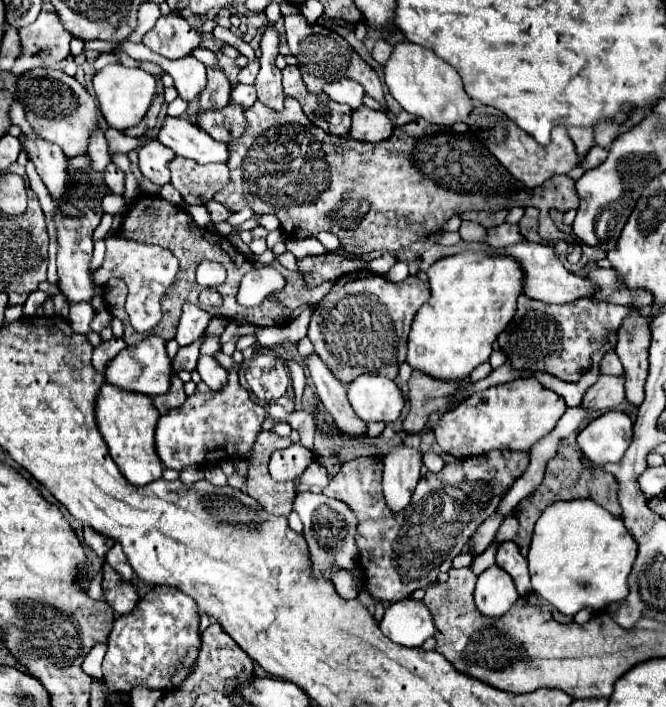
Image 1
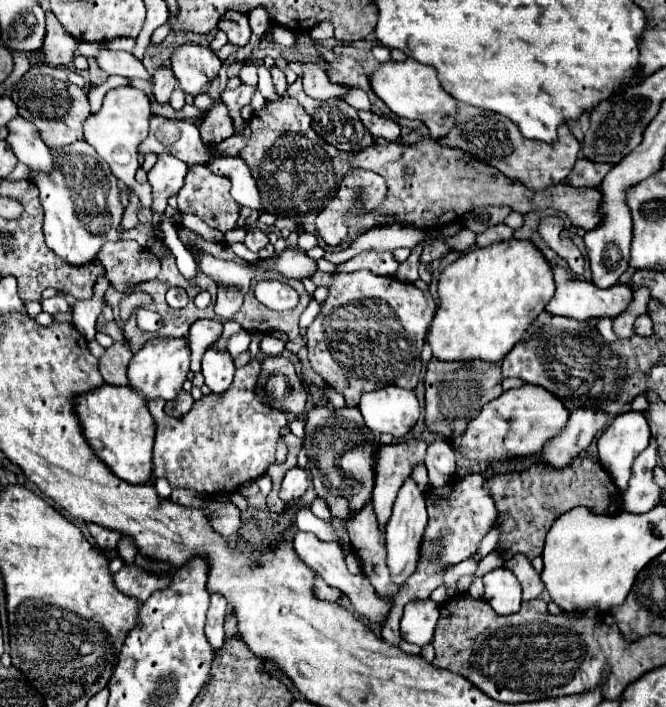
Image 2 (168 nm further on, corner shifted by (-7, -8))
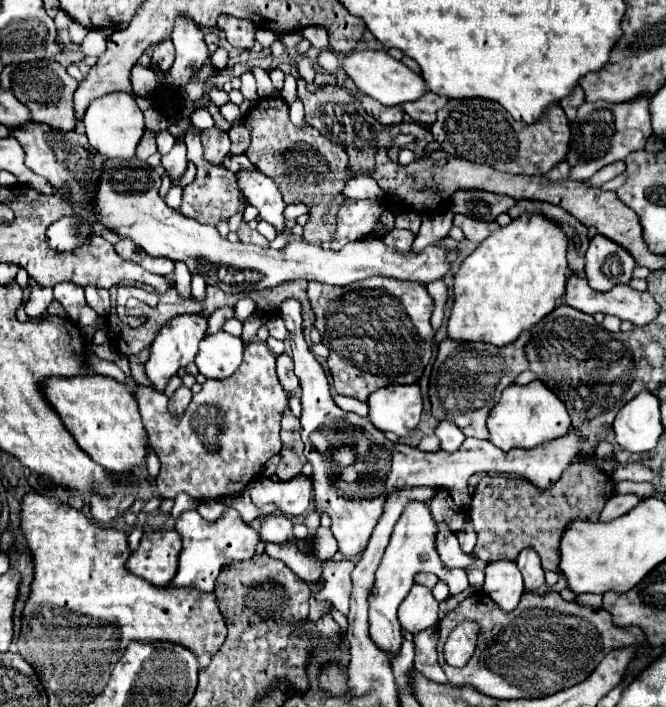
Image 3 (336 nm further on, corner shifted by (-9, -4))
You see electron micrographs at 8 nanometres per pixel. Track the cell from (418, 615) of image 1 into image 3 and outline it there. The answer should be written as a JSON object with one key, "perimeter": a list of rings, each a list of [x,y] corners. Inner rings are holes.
{"perimeter":[[[414,585],[398,609],[402,627],[410,633],[420,633],[438,621],[438,601],[424,585]]]}

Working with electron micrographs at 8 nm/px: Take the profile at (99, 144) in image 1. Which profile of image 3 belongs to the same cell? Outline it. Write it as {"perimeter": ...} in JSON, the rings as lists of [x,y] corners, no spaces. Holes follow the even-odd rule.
{"perimeter":[[[136,65],[131,71],[130,80],[132,83],[132,89],[138,97],[146,97],[148,93],[152,93],[152,91],[158,89],[156,73],[154,73],[150,67]]]}

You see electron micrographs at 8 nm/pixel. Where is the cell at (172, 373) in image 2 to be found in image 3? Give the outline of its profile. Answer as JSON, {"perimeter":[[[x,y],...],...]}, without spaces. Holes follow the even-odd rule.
{"perimeter":[[[200,313],[178,315],[174,319],[170,319],[160,329],[160,333],[156,335],[156,339],[150,345],[150,359],[146,363],[146,375],[154,383],[154,389],[164,391],[170,377],[176,375],[182,367],[186,367],[188,363],[194,361],[194,357],[198,353],[198,343],[206,337],[206,329],[208,329],[208,319],[204,315],[200,315]]]}

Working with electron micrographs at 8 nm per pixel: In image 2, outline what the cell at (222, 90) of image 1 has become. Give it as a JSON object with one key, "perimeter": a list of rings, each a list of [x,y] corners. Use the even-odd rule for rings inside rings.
{"perimeter":[[[220,101],[212,109],[208,109],[208,113],[202,117],[202,123],[198,125],[198,129],[200,129],[202,141],[220,143],[222,139],[230,137],[234,133],[234,123],[232,123],[226,103]]]}

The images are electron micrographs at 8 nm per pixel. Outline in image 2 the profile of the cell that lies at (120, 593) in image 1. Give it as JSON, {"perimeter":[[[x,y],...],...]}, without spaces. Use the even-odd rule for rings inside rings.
{"perimeter":[[[124,565],[114,575],[114,583],[120,589],[120,593],[124,593],[126,597],[136,597],[140,603],[144,603],[154,591],[166,589],[170,585],[170,577],[154,577],[140,571],[136,565]]]}

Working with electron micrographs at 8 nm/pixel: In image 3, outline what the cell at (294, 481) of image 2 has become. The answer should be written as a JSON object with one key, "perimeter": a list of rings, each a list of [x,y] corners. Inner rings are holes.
{"perimeter":[[[259,475],[248,483],[248,495],[258,507],[274,503],[286,517],[296,517],[304,515],[310,509],[312,481],[304,475],[298,475],[286,483],[274,483]]]}

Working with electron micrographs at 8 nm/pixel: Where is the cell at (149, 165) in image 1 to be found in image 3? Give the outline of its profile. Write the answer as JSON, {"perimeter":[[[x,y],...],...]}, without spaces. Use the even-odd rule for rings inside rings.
{"perimeter":[[[178,141],[174,145],[174,149],[162,157],[162,167],[170,173],[172,179],[180,177],[184,171],[186,171],[186,165],[188,165],[188,159],[186,159],[186,145],[184,141]]]}

